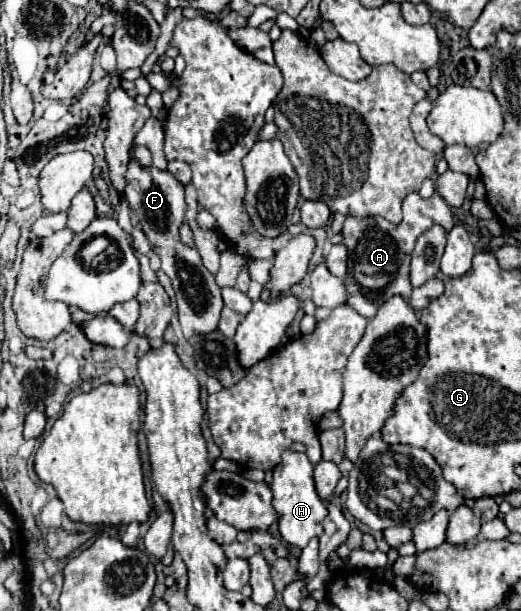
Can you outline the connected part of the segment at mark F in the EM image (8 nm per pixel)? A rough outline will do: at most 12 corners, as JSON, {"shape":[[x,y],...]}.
{"shape":[[130,158],[124,196],[160,252],[184,338],[218,328],[220,288],[178,230],[184,186]]}

